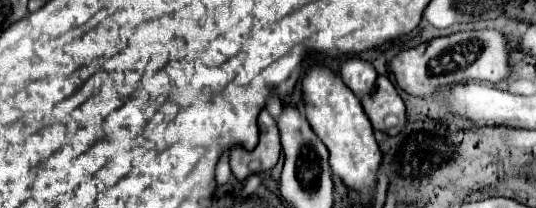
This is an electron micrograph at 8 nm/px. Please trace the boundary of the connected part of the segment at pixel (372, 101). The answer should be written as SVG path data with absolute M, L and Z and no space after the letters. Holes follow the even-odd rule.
M380 75L376 79L376 91L372 95L362 97L362 107L376 131L382 131L388 135L396 135L404 131L406 107L396 87L386 75ZM388 119L394 119L394 121L390 123Z

